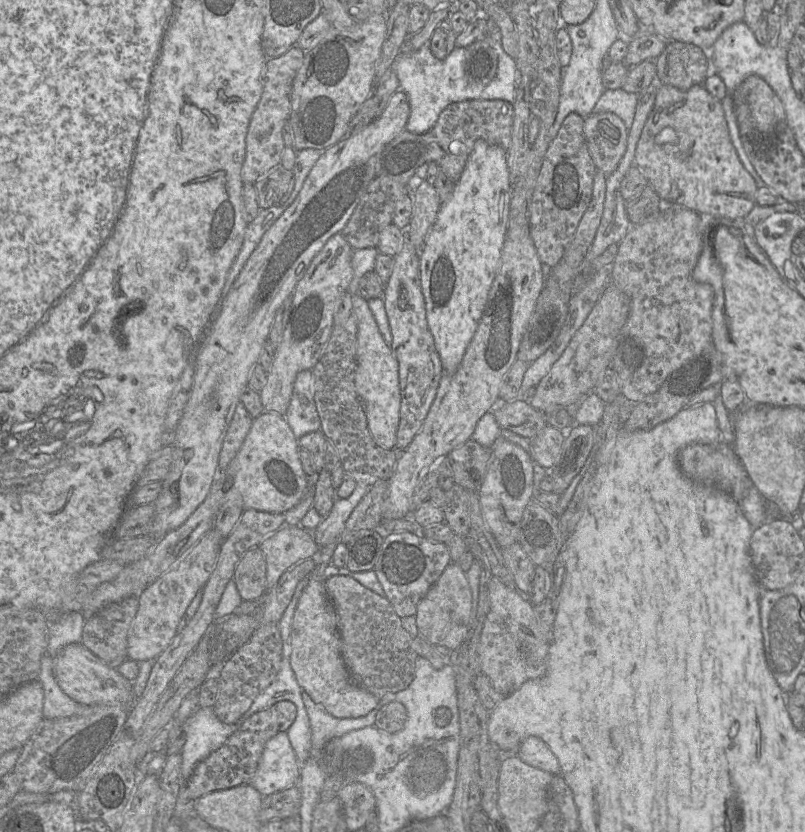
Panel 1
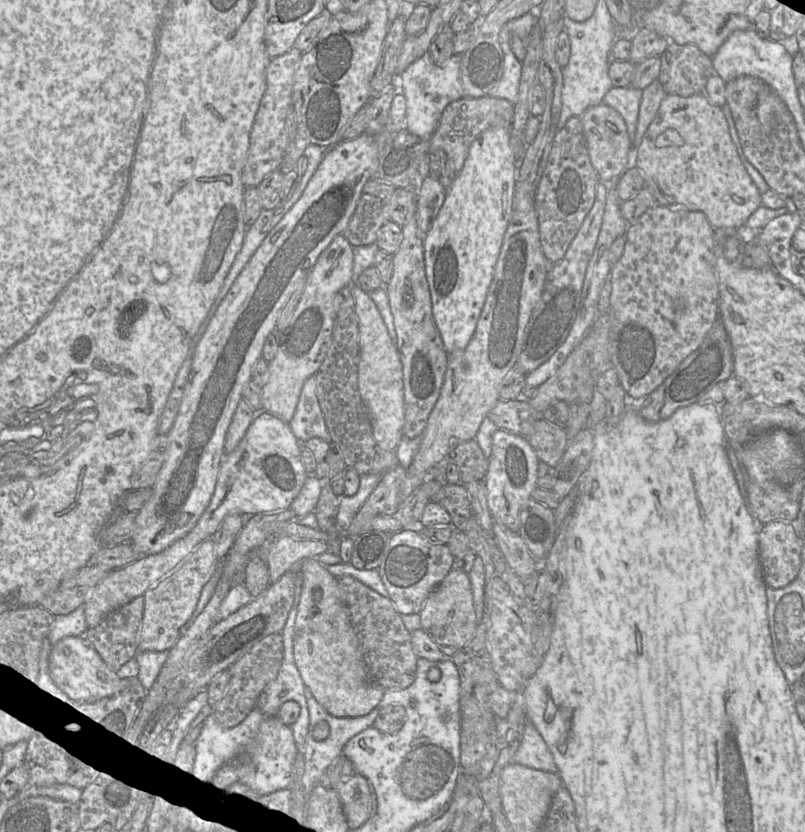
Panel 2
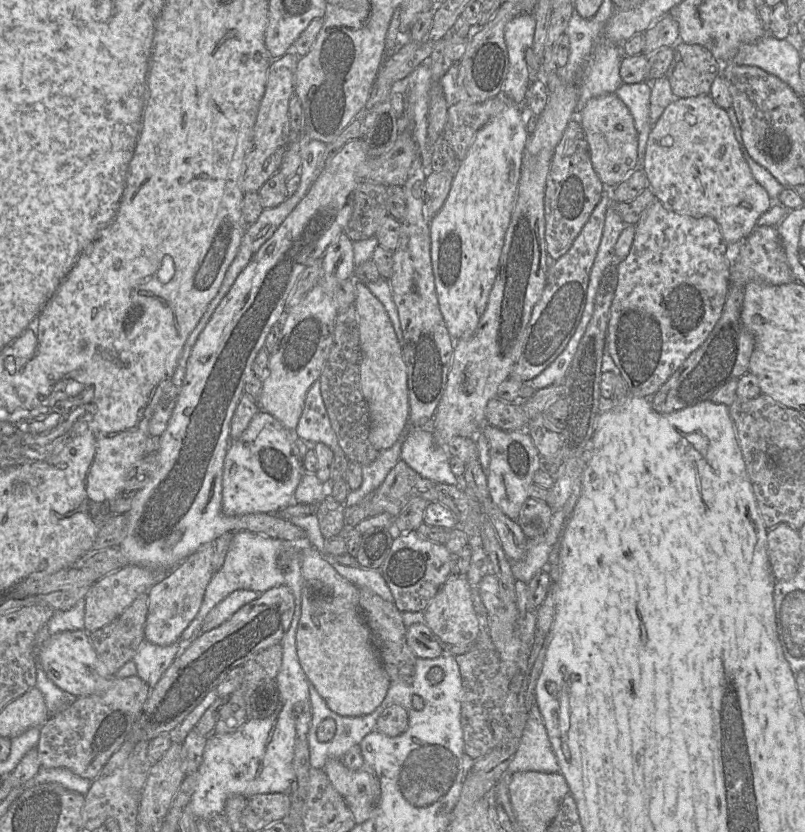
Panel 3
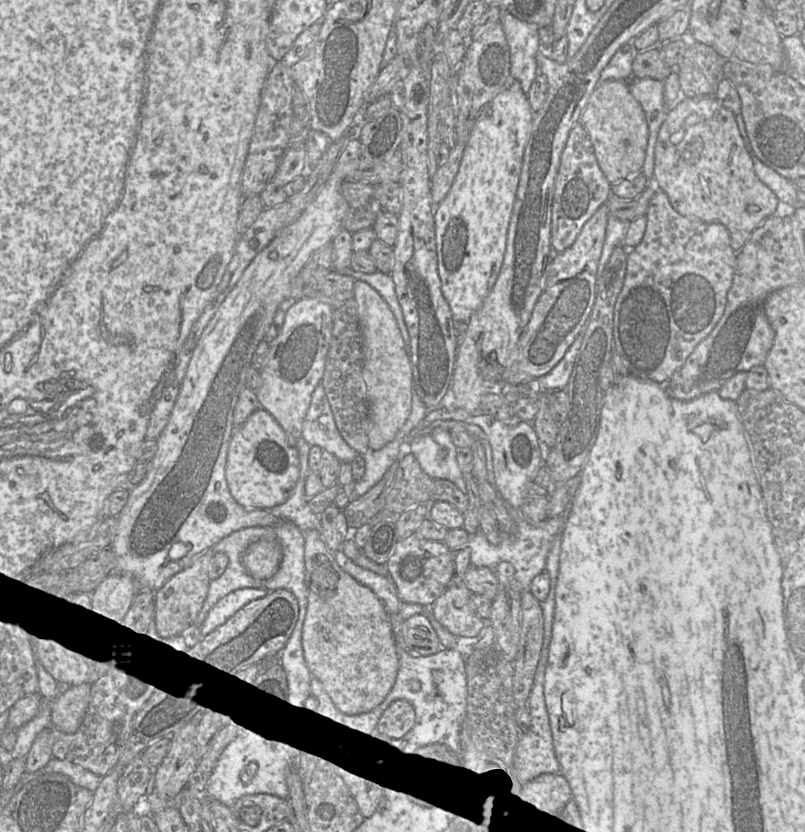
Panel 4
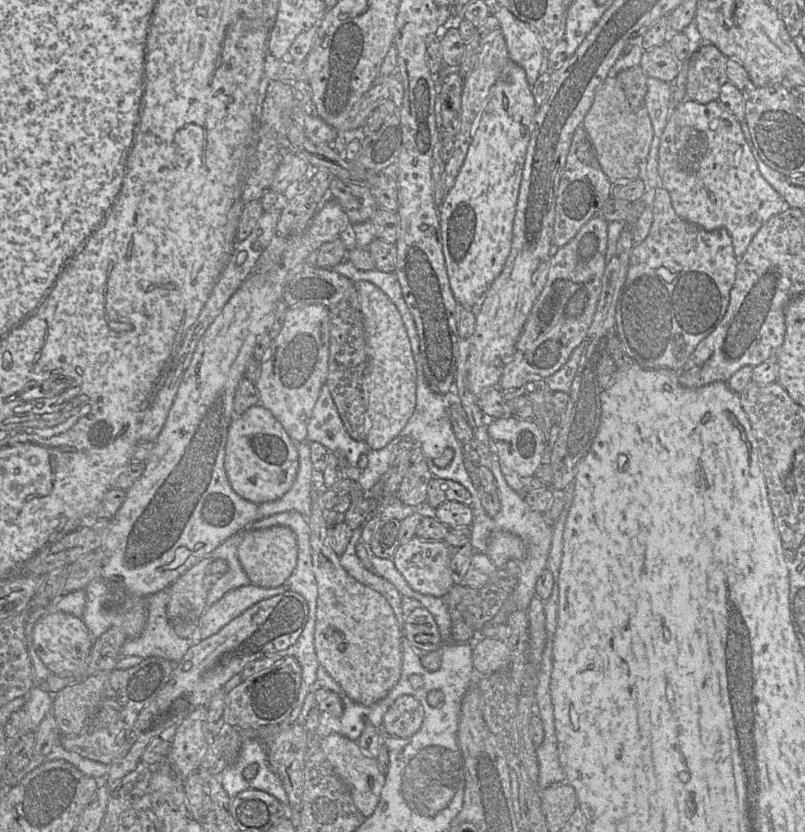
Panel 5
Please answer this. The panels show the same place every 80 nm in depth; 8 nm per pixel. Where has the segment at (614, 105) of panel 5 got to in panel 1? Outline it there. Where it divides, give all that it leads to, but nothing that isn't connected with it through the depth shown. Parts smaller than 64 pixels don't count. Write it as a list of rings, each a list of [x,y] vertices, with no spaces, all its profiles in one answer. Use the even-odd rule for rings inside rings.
[[[612,112],[591,113],[584,119],[584,135],[590,156],[605,175],[618,166],[627,149],[628,129]]]

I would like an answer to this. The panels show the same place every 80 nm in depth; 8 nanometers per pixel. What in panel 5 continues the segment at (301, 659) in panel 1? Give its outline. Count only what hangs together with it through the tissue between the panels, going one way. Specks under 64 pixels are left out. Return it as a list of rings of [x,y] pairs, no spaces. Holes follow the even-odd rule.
[[[312,485],[311,513],[308,517],[310,528],[310,546],[312,566],[318,587],[314,646],[319,665],[340,685],[342,692],[349,699],[369,706],[385,697],[397,682],[402,666],[401,632],[388,601],[377,591],[366,586],[342,567],[339,556],[331,548],[325,514],[329,510],[323,507],[321,490]]]

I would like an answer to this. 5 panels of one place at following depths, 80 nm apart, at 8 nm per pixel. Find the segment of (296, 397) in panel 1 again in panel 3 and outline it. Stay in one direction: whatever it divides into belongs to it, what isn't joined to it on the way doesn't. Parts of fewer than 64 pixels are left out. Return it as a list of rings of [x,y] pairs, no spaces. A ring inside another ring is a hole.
[[[318,380],[307,391],[304,408],[293,433],[305,443],[323,443],[333,453],[344,454],[331,427]]]

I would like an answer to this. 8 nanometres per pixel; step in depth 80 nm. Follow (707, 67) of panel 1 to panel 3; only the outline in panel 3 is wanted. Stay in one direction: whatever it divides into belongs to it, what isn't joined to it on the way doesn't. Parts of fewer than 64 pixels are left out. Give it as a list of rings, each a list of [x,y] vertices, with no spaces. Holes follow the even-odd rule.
[[[678,41],[673,48],[674,57],[665,74],[673,95],[676,98],[708,95],[713,81],[722,74],[723,64],[720,64],[712,53],[701,45],[685,44]]]

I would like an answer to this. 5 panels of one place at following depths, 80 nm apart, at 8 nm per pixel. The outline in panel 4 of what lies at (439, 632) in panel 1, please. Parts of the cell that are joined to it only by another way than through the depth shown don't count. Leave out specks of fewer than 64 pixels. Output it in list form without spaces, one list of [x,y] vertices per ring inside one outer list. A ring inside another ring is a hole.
[[[454,578],[432,604],[435,619],[460,639],[477,637],[487,623],[471,610],[471,594],[461,578]]]

